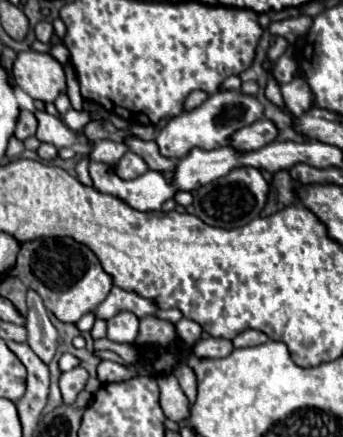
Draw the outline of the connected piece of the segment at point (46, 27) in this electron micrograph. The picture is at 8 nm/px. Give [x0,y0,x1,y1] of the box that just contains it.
[34,21,54,43]

